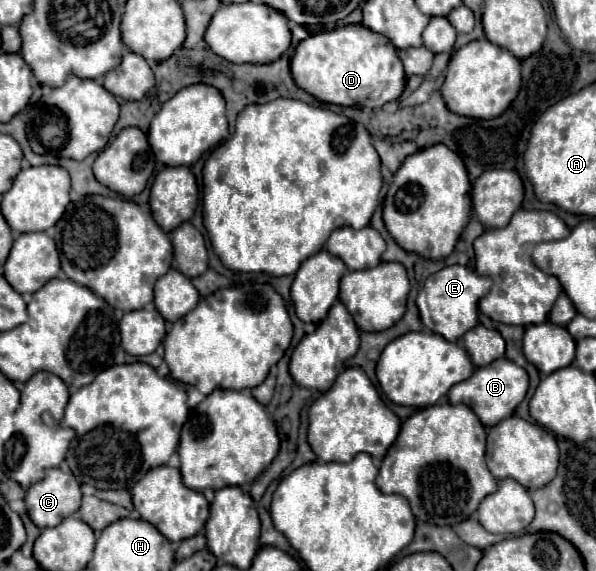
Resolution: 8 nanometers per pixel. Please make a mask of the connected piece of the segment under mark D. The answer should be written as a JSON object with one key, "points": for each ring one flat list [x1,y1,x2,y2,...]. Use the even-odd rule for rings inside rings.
{"points":[[350,24,342,28,334,28,330,32,314,34,306,40,302,40,294,52,294,58,290,62,294,82,318,98,320,102,338,104,338,106,356,106,356,108,382,108,386,102,398,100,406,86,406,74,404,66,400,66,400,58,396,52,396,46,382,34,376,34,374,30,368,30,362,24]]}

